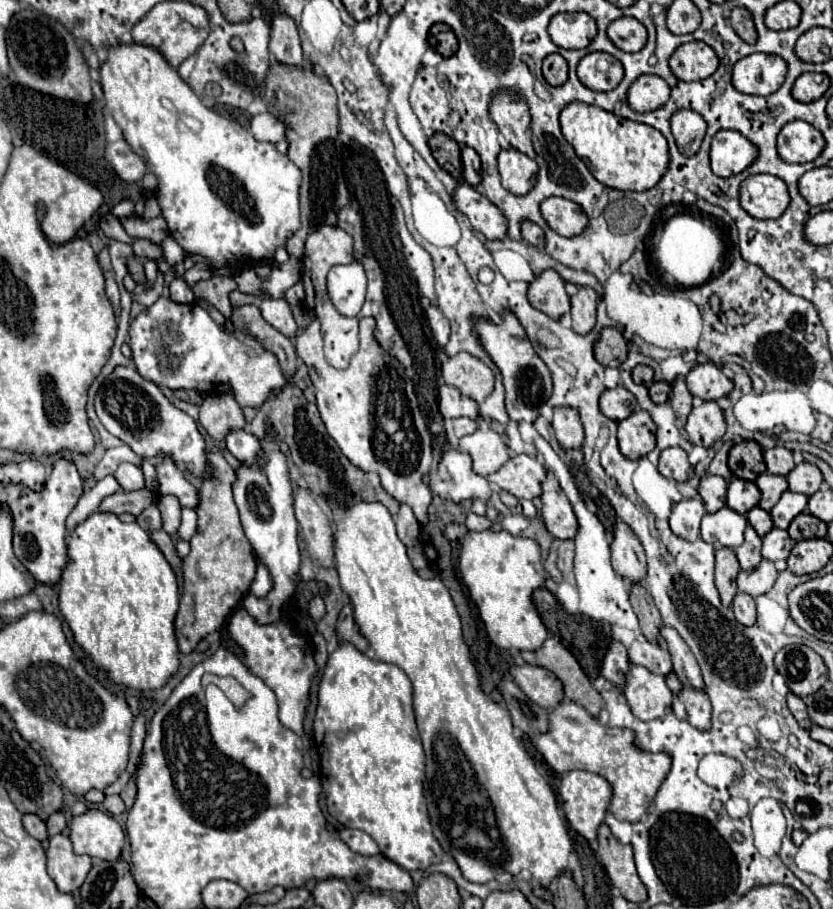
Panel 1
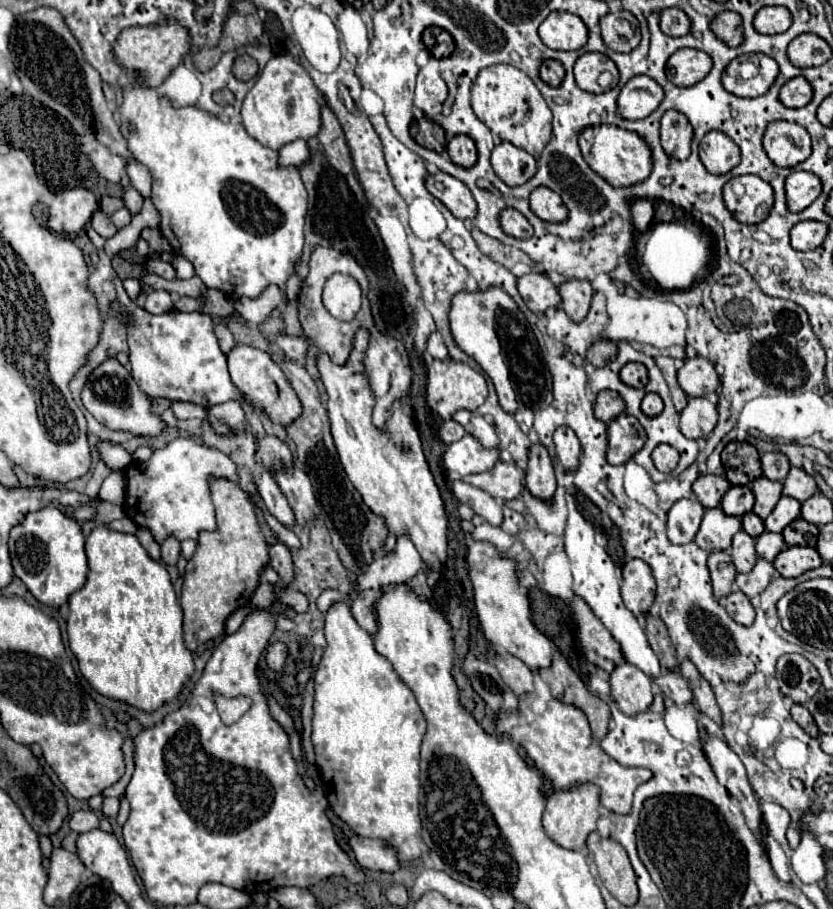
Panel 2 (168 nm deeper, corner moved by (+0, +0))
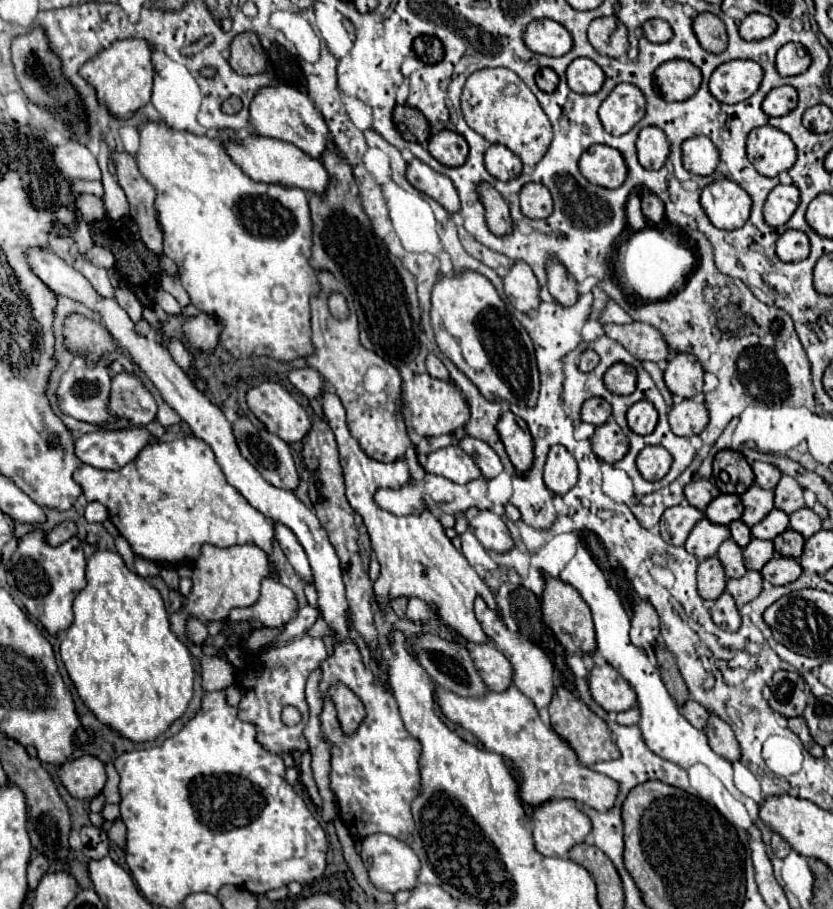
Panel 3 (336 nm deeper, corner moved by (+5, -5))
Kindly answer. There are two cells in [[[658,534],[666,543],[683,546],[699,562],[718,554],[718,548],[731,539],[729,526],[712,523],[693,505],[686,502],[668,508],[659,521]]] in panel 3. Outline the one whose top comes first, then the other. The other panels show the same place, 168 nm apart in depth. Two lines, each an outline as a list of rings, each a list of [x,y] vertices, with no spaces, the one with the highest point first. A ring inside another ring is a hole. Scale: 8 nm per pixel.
[[[684,502],[664,511],[657,532],[666,543],[684,546],[686,538],[702,517],[705,517],[705,512]]]
[[[705,516],[696,523],[683,547],[701,562],[717,556],[718,548],[726,539],[731,539],[729,526],[712,523]]]

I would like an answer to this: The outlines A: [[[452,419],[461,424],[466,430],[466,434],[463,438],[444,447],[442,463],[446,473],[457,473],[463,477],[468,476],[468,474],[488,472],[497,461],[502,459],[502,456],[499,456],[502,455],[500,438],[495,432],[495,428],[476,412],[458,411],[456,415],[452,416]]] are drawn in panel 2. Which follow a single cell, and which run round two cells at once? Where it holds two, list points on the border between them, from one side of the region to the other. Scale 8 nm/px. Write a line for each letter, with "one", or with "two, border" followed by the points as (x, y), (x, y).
A: two, border (466, 433), (472, 435), (484, 447), (500, 451)

